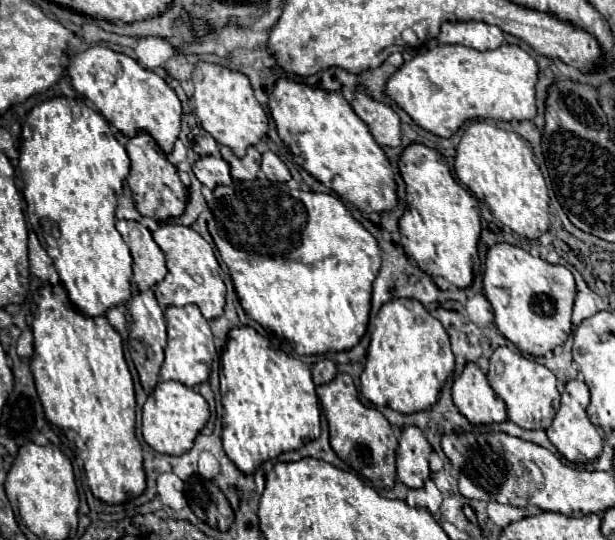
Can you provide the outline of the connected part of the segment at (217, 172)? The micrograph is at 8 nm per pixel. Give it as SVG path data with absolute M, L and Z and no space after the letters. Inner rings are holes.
M203 156L193 164L193 172L197 176L197 180L207 186L207 188L215 188L215 186L231 186L231 174L229 174L229 166L223 158L215 158L215 156Z

